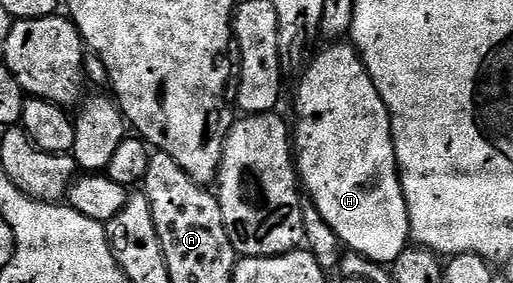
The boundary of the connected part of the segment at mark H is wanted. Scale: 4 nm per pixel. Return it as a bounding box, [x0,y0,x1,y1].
[295,43,411,267]

